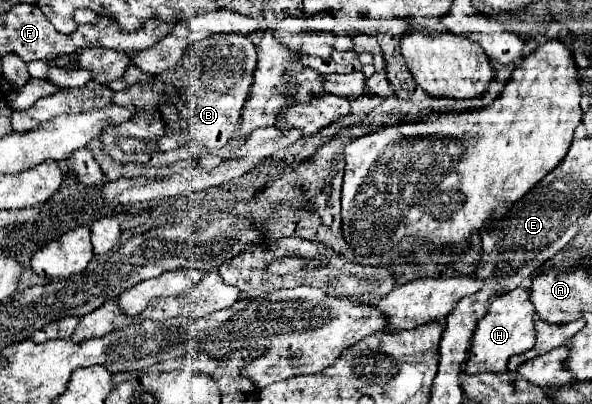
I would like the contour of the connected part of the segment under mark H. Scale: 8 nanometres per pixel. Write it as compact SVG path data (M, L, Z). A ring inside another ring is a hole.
M518 287L504 295L492 297L486 309L486 315L478 321L478 327L472 335L472 351L466 361L466 373L504 373L506 363L512 355L526 353L536 343L536 329L534 329L534 307L530 303L528 291Z

